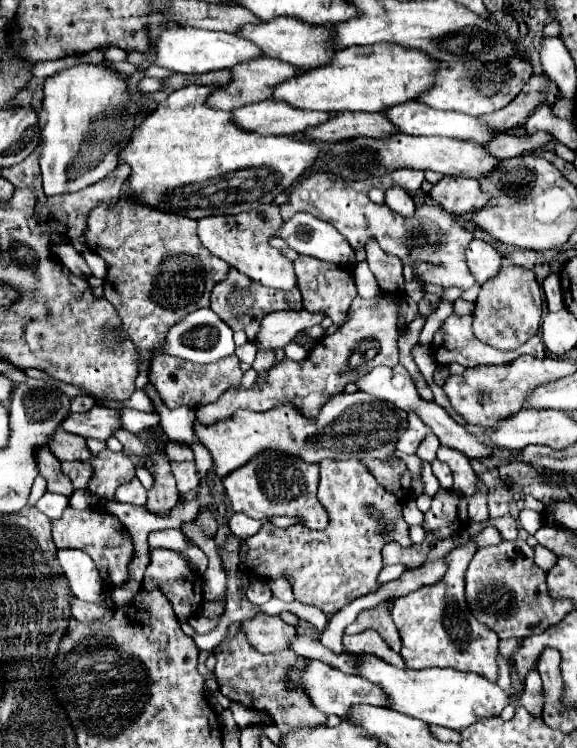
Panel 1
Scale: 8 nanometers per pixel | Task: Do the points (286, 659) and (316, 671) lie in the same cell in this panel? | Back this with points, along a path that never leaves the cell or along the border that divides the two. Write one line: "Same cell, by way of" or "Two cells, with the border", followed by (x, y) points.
Two cells, with the border (308, 661), (308, 666), (304, 670), (290, 671), (288, 673), (290, 687), (301, 687), (305, 694), (309, 696), (315, 708), (328, 715)

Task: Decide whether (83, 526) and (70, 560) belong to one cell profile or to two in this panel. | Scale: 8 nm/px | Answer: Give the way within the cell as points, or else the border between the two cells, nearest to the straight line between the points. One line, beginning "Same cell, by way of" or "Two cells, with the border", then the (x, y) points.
Two cells, with the border (58, 549), (74, 549), (77, 551), (86, 551), (86, 553), (93, 559), (93, 562), (98, 564), (100, 575), (102, 576), (102, 579), (106, 581)

